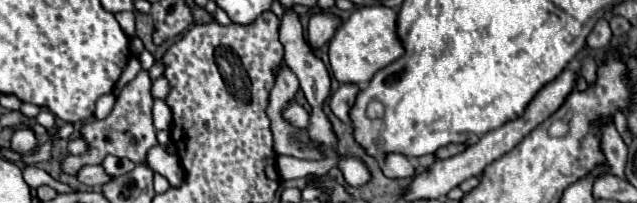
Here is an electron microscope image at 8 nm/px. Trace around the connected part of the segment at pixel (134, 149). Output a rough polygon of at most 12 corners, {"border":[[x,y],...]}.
{"border":[[147,71],[105,121],[83,125],[91,151],[63,159],[75,175],[105,155],[143,161],[157,143]]}

